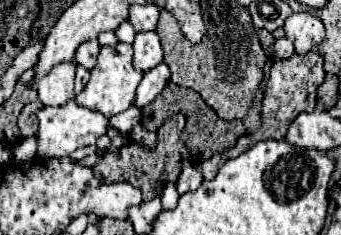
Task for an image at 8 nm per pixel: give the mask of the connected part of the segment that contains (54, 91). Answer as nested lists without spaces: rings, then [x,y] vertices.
[[[59,64],[47,76],[39,80],[39,100],[43,106],[63,106],[67,100],[75,98],[73,92],[73,78],[75,78],[75,64]]]

